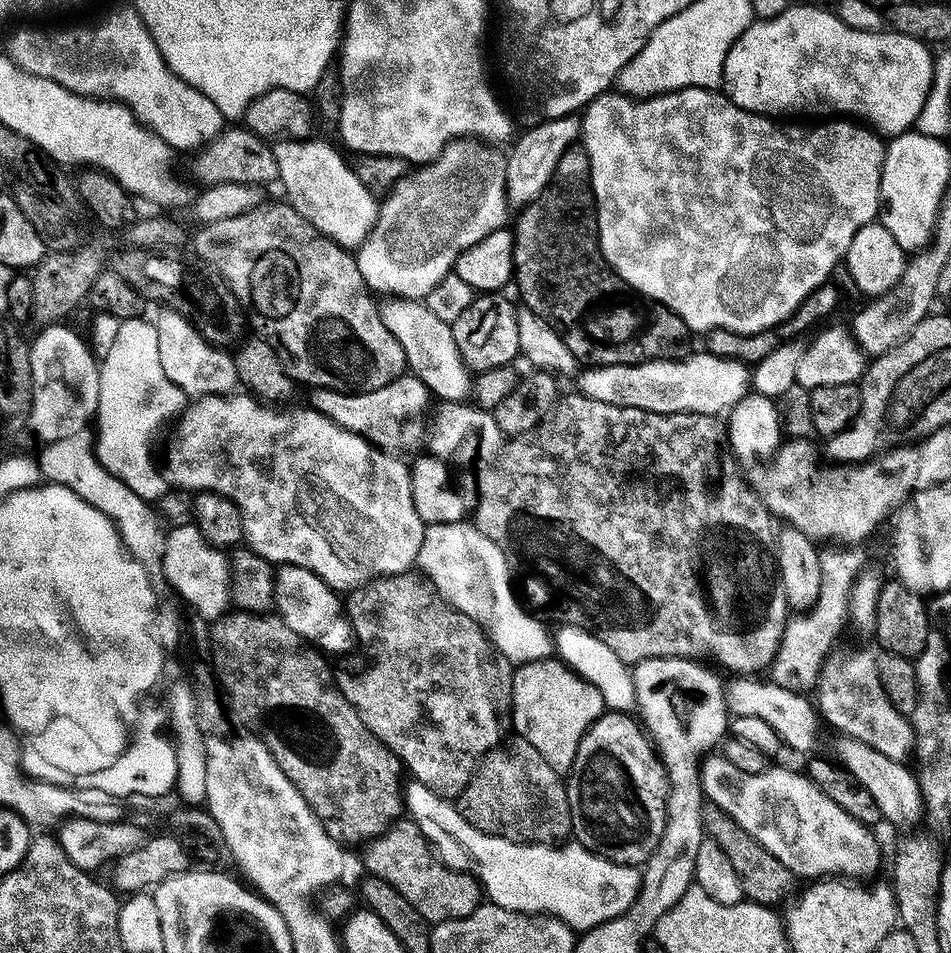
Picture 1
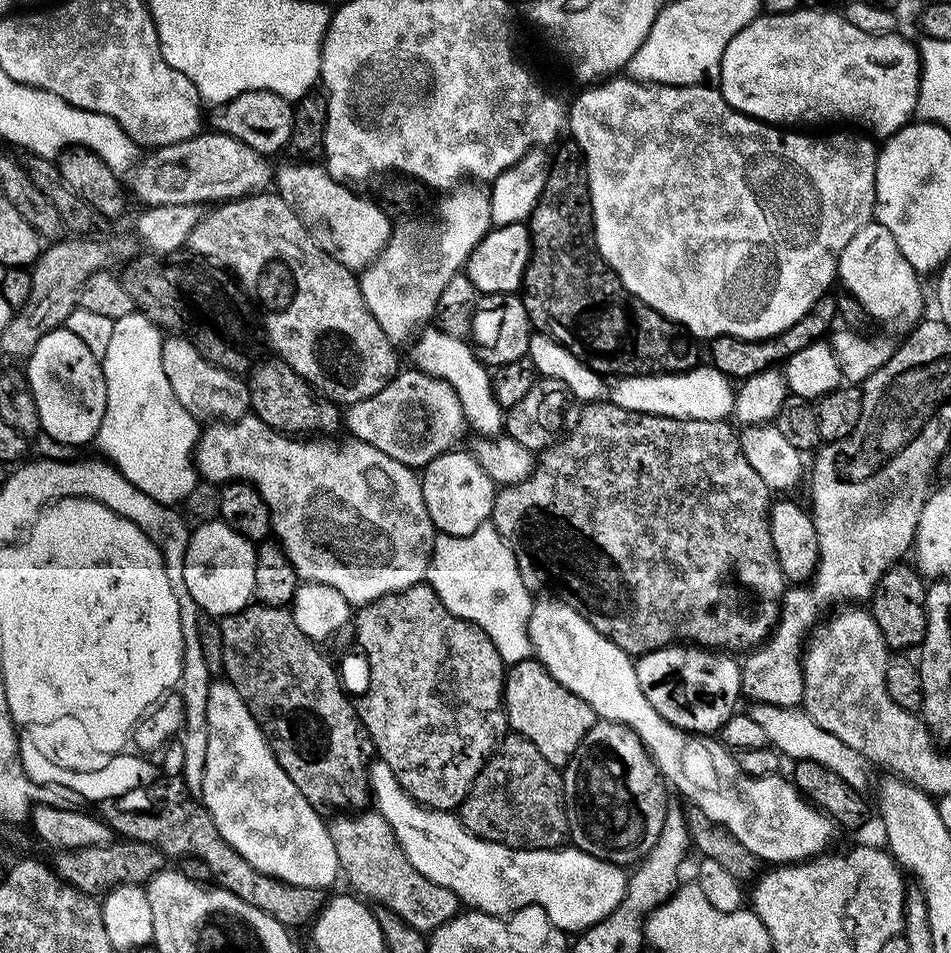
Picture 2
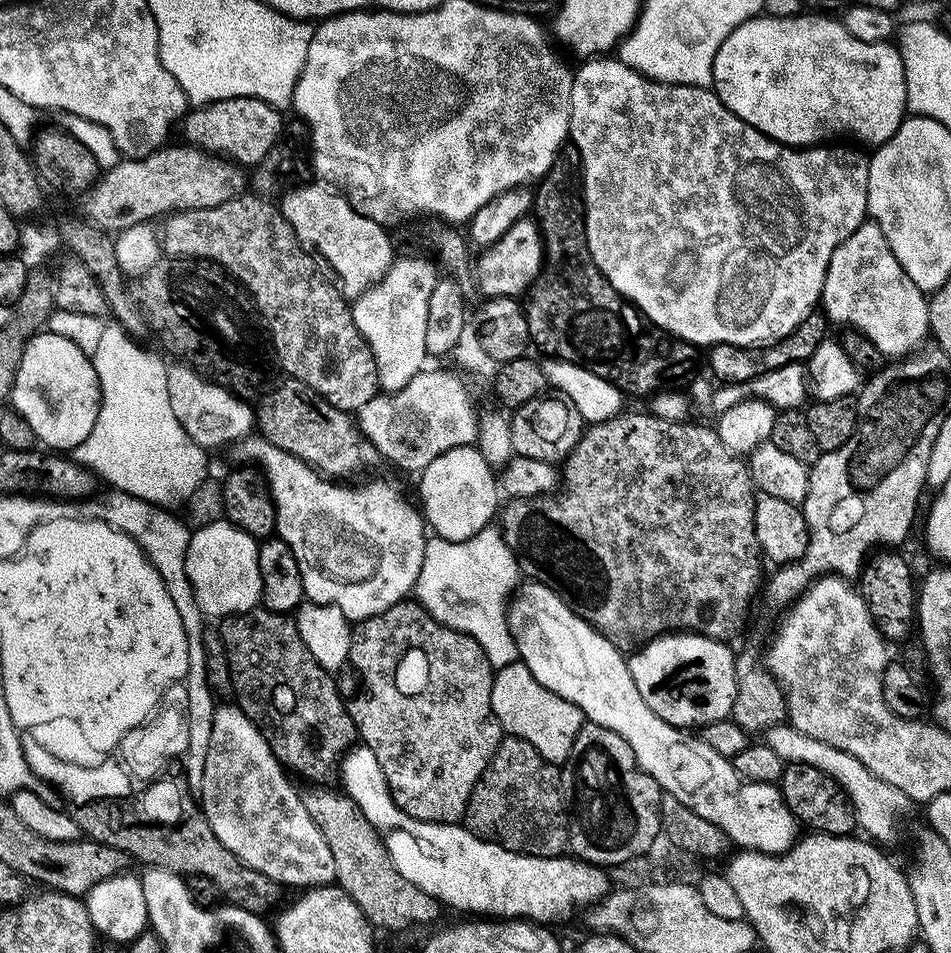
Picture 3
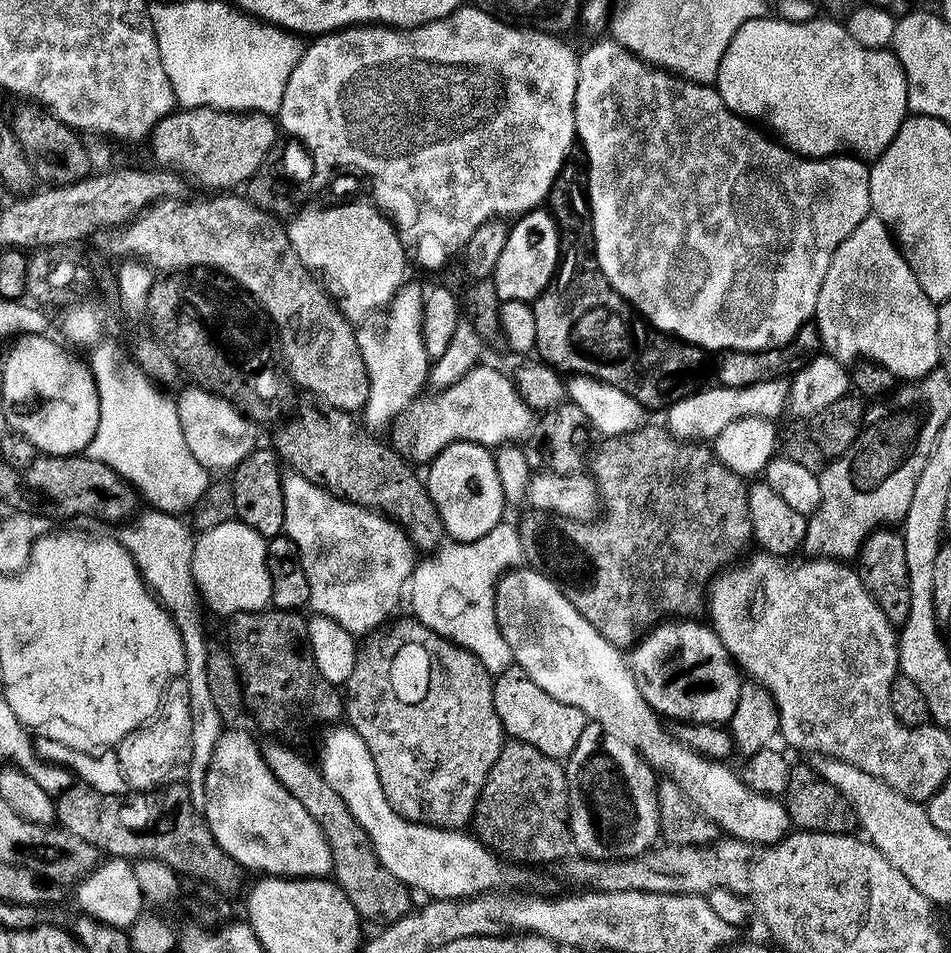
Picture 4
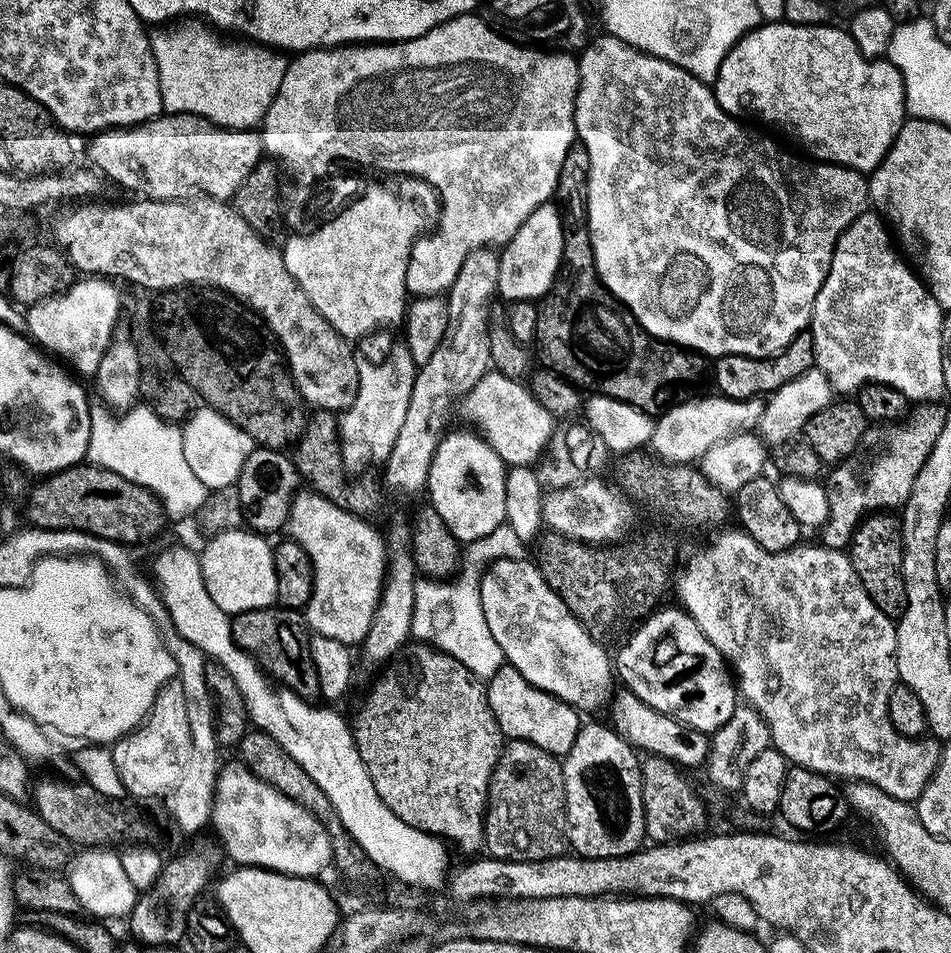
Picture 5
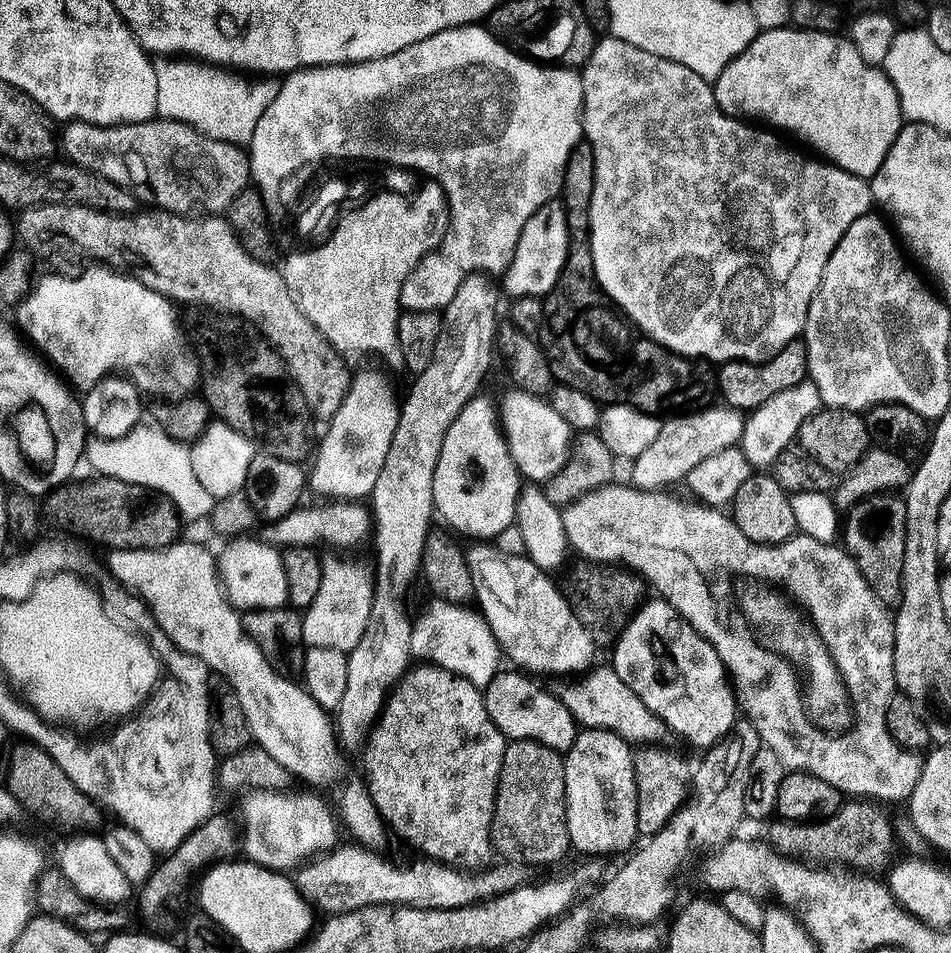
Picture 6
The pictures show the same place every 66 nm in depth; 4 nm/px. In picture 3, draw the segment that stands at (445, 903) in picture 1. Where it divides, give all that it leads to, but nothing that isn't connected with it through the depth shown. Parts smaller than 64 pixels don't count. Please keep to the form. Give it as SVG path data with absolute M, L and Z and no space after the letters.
M312 786L309 792L301 791L300 800L304 803L306 814L318 826L322 838L326 838L326 846L330 846L330 854L334 858L334 870L336 871L335 883L344 889L344 893L360 907L362 914L377 929L389 928L396 932L404 930L416 924L428 924L434 921L442 906L439 901L433 899L422 890L418 890L413 883L402 878L392 867L392 860L388 857L388 848L381 839L372 823L361 814L359 808L348 799L347 795L336 792L319 792L319 787Z

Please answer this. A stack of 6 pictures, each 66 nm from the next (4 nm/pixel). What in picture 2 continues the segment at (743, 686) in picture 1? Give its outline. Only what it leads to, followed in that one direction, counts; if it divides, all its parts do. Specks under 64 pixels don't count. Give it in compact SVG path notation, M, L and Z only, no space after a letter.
M773 704L751 705L750 715L754 722L758 722L758 726L762 726L762 730L766 730L766 738L768 744L780 753L781 757L787 758L789 761L809 760L810 762L818 762L822 766L826 766L826 770L830 770L834 774L838 774L838 778L842 778L842 782L846 782L850 787L857 790L864 790L868 784L869 765L863 756L858 754L858 750L850 750L850 746L846 746L846 742L842 742L842 738L834 738L834 734L830 734L828 730L822 730L822 726L818 726L808 713L799 707L779 708Z

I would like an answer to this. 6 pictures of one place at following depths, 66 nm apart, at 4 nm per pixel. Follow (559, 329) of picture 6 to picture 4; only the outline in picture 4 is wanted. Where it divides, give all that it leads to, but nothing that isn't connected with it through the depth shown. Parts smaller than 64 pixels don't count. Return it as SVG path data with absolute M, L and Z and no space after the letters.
M581 242L576 248L570 247L568 243L563 245L558 271L552 283L541 296L531 301L531 305L536 327L535 351L543 363L561 374L589 376L600 384L614 386L630 394L646 410L667 409L701 387L700 375L704 372L705 349L675 338L669 339L667 335L653 331L600 273L591 243Z

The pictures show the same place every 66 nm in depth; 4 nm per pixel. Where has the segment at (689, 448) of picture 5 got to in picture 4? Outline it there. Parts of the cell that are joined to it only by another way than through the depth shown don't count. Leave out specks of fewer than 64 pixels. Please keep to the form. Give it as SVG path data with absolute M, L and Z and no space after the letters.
M780 377L764 383L755 383L746 388L711 387L708 390L699 389L686 398L674 402L667 409L666 431L669 436L681 442L710 442L732 421L738 421L744 417L774 420L787 401L790 382L785 377Z

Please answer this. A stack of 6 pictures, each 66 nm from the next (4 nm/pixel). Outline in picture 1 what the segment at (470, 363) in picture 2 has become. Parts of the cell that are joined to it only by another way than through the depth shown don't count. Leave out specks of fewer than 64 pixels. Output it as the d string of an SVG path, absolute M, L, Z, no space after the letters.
M399 298L393 301L392 306L383 305L380 308L380 317L390 334L401 343L403 353L406 354L406 366L411 375L418 377L433 397L438 396L439 401L467 401L471 395L473 377L458 354L451 325L431 313L423 301Z

